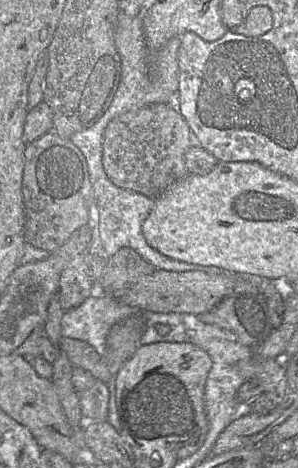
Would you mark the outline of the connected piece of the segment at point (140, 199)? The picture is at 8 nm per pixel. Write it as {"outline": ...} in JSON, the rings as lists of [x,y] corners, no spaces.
{"outline":[[[116,104],[112,106],[111,109],[109,108],[107,110],[104,117],[99,119],[93,126],[84,131],[74,133],[70,137],[72,143],[83,153],[87,162],[89,179],[96,203],[98,239],[102,246],[103,255],[109,258],[121,248],[129,247],[135,250],[142,258],[158,270],[185,272],[194,267],[223,269],[211,265],[189,264],[171,259],[153,249],[145,240],[142,233],[142,224],[153,209],[155,198],[150,198],[141,193],[117,187],[106,175],[102,163],[102,143],[105,129],[109,121],[124,113],[123,110],[120,110],[121,107],[123,107],[123,105]]]}

